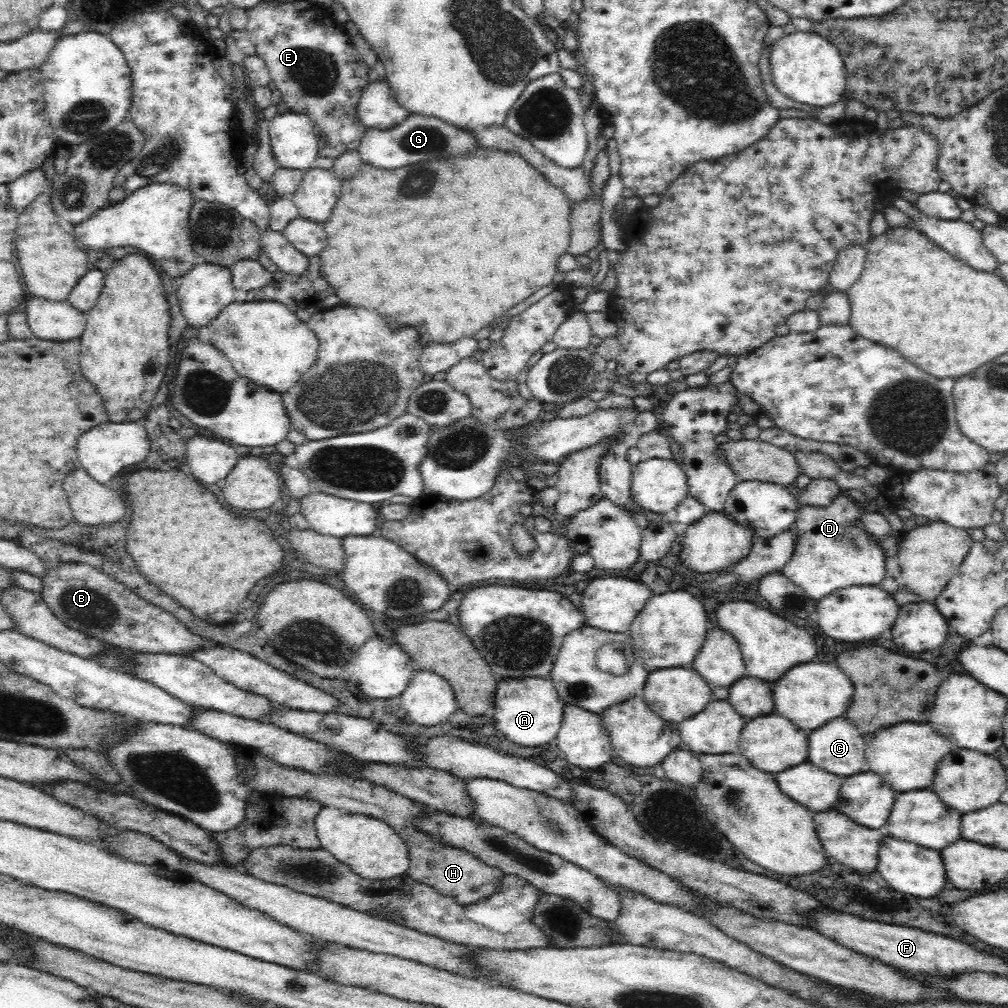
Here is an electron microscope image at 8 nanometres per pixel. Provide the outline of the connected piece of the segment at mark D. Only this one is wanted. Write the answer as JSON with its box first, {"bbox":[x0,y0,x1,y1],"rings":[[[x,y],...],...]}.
{"bbox":[780,488,886,600],"rings":[[[839,488],[832,503],[824,507],[804,505],[797,513],[794,522],[794,553],[788,563],[784,565],[780,573],[790,582],[793,582],[808,598],[820,600],[834,590],[849,586],[879,586],[886,578],[886,556],[884,549],[876,539],[865,528],[862,523],[862,513],[866,512],[864,507],[845,495],[845,491]]]}

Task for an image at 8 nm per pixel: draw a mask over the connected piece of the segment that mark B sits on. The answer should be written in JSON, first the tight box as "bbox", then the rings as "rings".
{"bbox":[38,562,215,655],"rings":[[[64,562],[47,568],[47,572],[38,577],[42,579],[42,590],[38,593],[60,622],[71,630],[82,632],[112,647],[133,652],[184,655],[186,651],[215,645],[212,641],[193,634],[174,615],[146,602],[125,584],[116,582],[94,566]]]}

